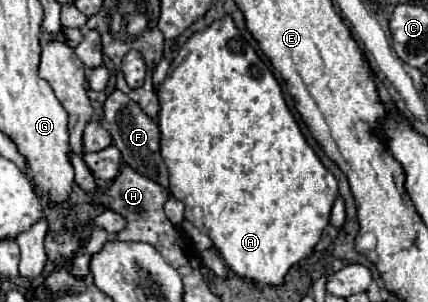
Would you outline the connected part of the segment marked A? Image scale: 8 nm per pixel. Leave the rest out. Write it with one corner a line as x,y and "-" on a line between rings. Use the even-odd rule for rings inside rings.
225,16
221,20
215,20
211,26
207,26
203,32
195,32
179,50
175,60
171,62
171,70
167,78
161,82
157,90
159,98
159,128
161,128
161,156
169,170
169,190
171,194
185,204
185,219
190,221
198,229
209,234
215,248
219,250
221,258
227,262
227,266
239,274
241,278
263,282
263,284
281,284
287,270
297,264
301,258
305,258
313,246
319,242
323,228
329,224
331,206
337,198
337,180
335,176
323,166
317,158
315,150
307,144
305,136
299,130
299,124
295,122
293,114
289,112
281,86
267,68
267,64
255,54
251,44
241,36
241,32
235,28
233,18

